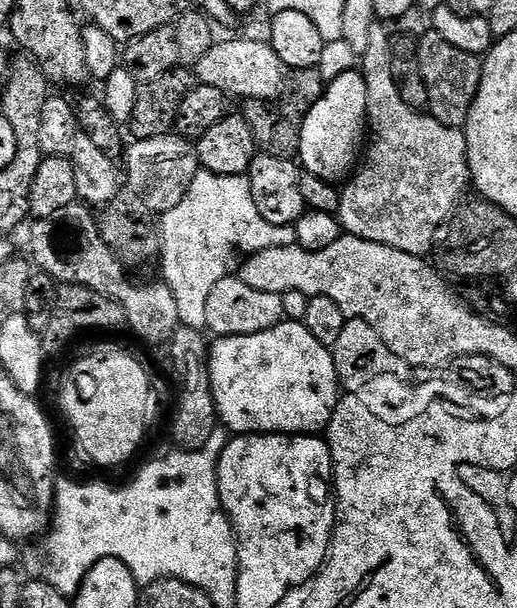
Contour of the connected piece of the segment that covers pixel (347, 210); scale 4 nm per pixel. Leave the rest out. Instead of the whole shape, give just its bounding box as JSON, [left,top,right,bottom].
[336,24,471,256]

